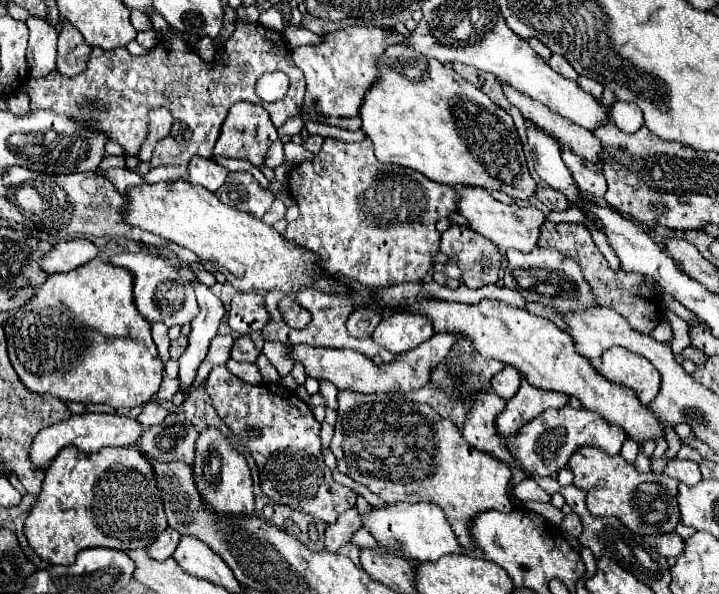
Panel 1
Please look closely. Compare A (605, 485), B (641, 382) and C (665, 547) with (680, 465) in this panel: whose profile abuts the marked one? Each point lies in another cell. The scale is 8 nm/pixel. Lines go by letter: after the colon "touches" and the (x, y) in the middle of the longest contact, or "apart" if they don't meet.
A: touches (671, 476)
B: apart
C: apart

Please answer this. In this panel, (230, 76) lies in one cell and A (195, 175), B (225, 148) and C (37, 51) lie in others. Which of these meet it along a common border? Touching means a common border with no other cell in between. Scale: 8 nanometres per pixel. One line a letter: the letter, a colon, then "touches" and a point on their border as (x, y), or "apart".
A: touches (198, 156)
B: touches (232, 106)
C: touches (42, 76)

